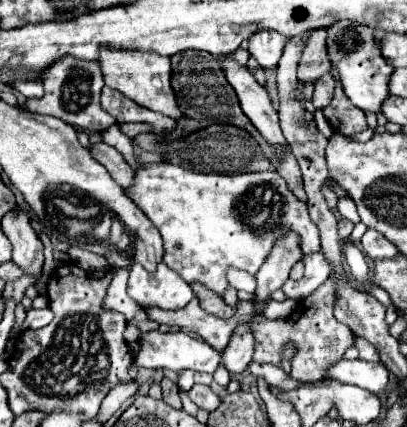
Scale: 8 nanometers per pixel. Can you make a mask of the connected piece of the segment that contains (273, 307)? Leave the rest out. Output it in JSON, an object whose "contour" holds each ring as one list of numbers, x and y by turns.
{"contour":[[286,299,282,302,269,300,264,305,264,314,266,314,266,318,272,318,272,320,276,320,276,318,288,318,288,314,292,310,296,310,297,306,298,302,294,299]]}

